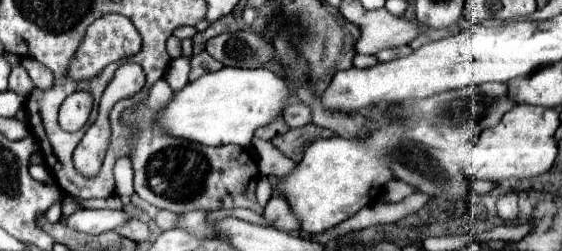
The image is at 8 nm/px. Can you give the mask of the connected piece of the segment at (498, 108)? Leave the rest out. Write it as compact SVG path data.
M502 83L464 87L400 105L378 105L374 113L380 115L368 121L370 135L366 141L344 137L314 141L306 149L304 159L296 165L296 169L278 179L278 191L298 217L302 233L314 235L326 231L378 199L382 187L394 177L384 163L384 153L388 147L396 145L400 139L416 139L438 149L446 149L446 139L452 143L472 141L482 129L496 125L512 107L514 103L506 99L506 85Z

